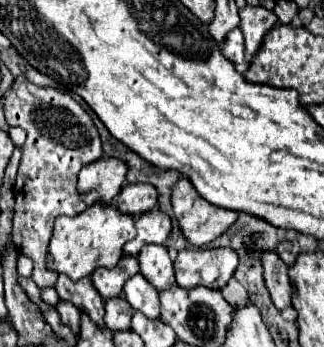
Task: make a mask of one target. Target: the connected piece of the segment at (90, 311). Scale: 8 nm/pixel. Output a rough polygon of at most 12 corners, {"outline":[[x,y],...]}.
{"outline":[[59,275],[55,289],[103,329],[103,299],[91,277],[71,281]]}

